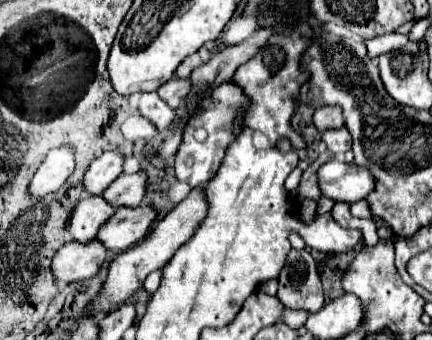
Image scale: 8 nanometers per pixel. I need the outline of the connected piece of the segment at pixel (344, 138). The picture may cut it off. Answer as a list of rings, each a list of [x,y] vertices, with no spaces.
[[[346,126],[338,128],[338,130],[326,130],[322,134],[322,140],[326,142],[328,150],[334,154],[334,156],[342,156],[346,150],[352,148],[352,138],[350,138],[350,132],[346,130]]]

